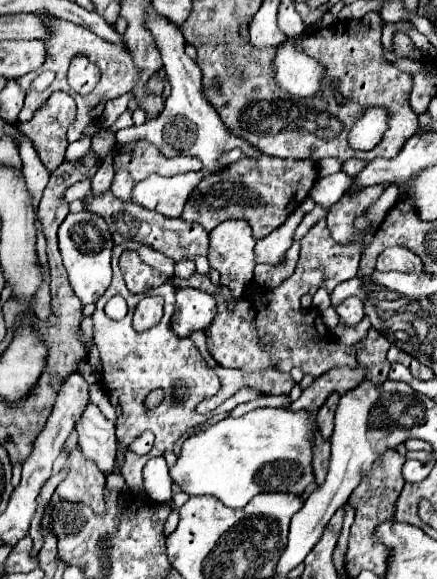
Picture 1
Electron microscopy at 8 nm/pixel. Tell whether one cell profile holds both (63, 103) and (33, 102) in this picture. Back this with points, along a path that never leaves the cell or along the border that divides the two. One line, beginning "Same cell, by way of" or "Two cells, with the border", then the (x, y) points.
Two cells, with the border (28, 121), (32, 120), (37, 110), (45, 106), (47, 100), (58, 91), (66, 92), (76, 102), (76, 117), (72, 121)

